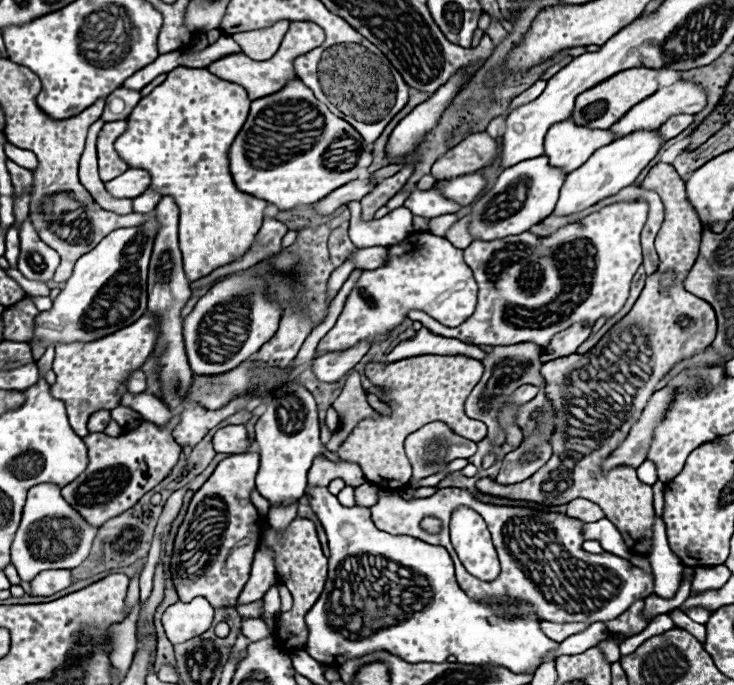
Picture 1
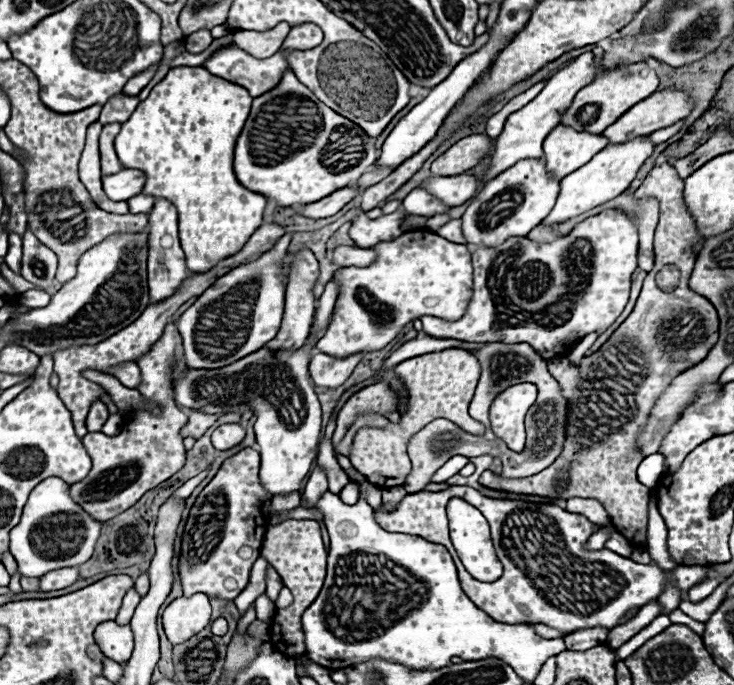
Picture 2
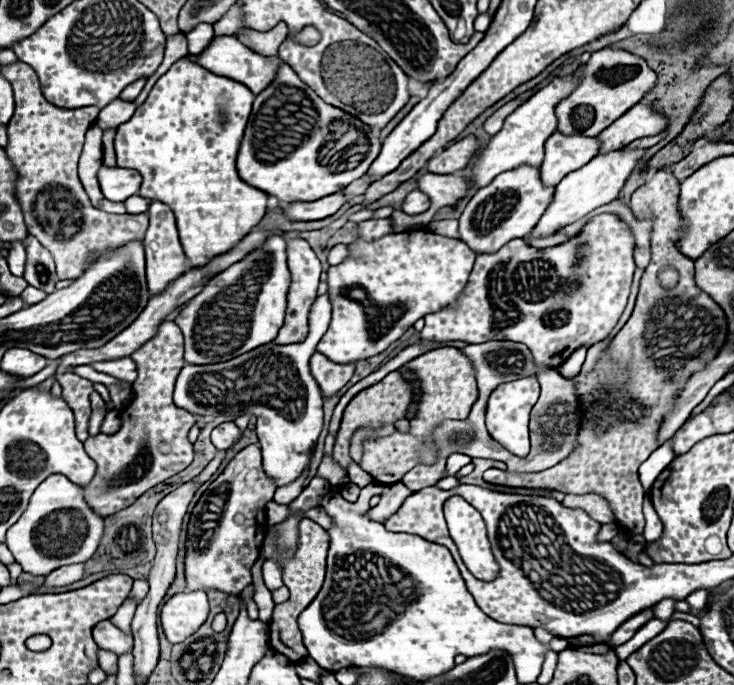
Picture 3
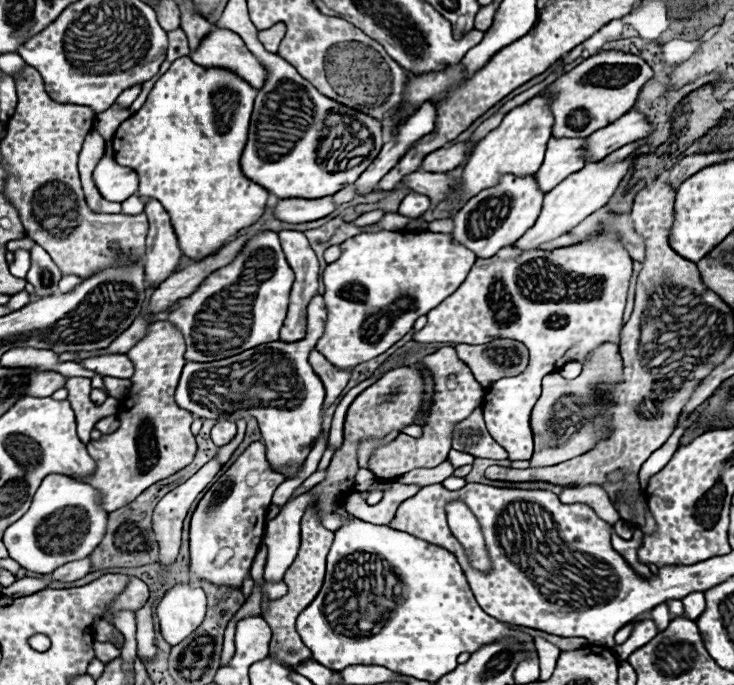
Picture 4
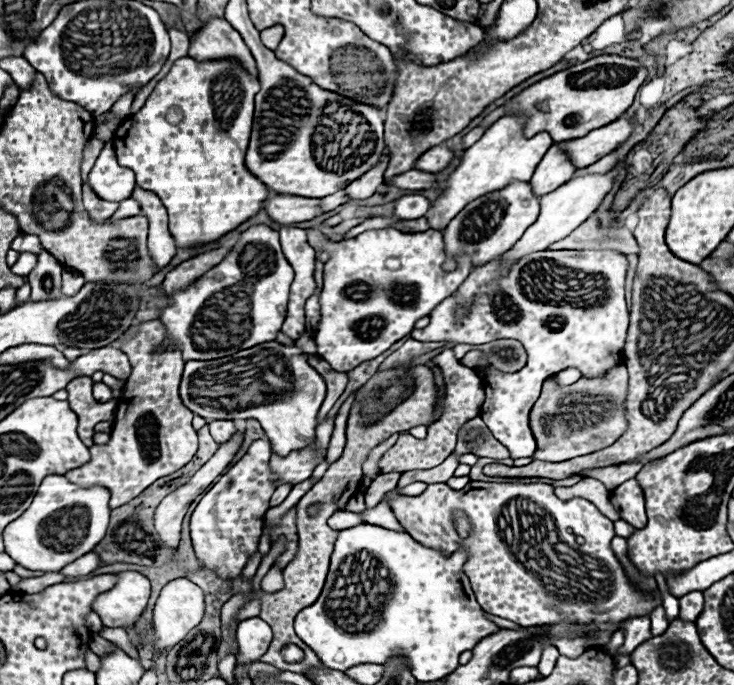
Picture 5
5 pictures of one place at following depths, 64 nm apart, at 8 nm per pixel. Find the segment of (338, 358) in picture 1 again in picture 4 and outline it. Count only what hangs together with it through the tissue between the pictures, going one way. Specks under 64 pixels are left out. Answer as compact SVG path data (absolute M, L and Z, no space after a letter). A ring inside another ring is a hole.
M318 350L310 352L308 362L312 364L314 372L322 378L324 388L326 388L326 400L324 400L324 410L334 404L334 400L342 394L342 390L346 388L348 380L350 380L350 370L338 370L334 368Z

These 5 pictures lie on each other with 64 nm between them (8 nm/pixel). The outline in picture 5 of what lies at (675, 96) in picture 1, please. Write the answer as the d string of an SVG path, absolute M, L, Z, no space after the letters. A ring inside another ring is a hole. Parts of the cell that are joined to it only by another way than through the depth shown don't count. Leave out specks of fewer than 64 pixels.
M618 118L598 130L592 130L582 138L560 142L560 148L568 154L570 162L576 168L586 168L600 160L602 156L610 154L618 144L628 140L630 134L632 134L630 118Z

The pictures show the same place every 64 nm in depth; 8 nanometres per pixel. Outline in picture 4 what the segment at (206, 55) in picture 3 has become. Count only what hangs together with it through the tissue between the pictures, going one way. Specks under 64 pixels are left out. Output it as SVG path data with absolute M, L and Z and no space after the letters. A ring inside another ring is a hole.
M214 26L198 44L190 58L202 66L220 66L238 72L246 82L254 84L254 88L262 88L262 80L266 78L262 64L258 64L256 56L244 46L242 38L236 32Z

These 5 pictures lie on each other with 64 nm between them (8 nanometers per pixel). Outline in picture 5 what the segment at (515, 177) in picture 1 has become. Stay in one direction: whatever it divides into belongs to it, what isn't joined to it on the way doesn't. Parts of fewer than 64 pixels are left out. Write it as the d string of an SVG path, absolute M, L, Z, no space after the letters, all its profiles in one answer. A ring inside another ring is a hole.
M508 184L502 188L502 192L490 192L478 200L472 200L450 224L444 228L444 250L446 260L442 264L442 270L452 272L462 256L468 256L472 262L472 268L480 268L482 264L502 256L508 252L518 238L524 234L524 230L534 224L540 210L540 198L532 194L530 184Z

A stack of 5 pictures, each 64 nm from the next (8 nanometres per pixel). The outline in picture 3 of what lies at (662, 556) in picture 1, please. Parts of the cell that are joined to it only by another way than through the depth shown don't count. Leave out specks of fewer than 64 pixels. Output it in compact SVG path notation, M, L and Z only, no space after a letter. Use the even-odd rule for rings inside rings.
M648 496L644 498L644 516L646 516L644 538L646 538L648 542L652 542L652 540L656 540L656 538L662 536L662 522L658 520L658 516L656 516L656 512L654 512L654 508L652 508ZM662 600L662 604L656 604L654 606L654 618L668 622L674 614L674 604L676 604L676 600Z

